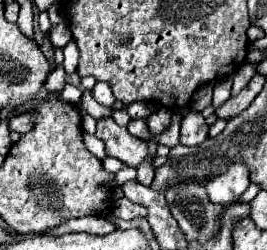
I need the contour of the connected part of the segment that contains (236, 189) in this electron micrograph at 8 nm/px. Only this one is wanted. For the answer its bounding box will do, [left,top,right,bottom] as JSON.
[206,163,250,205]

